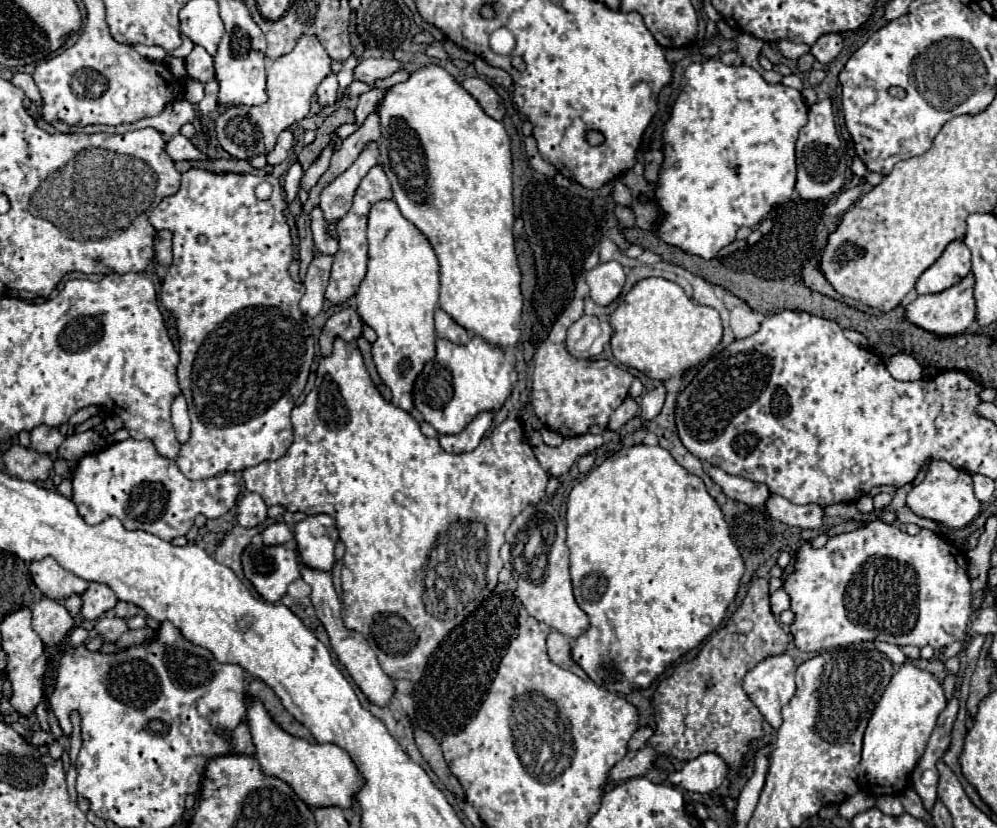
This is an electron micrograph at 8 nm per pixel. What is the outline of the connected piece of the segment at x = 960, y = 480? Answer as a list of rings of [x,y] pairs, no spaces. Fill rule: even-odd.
[[[933,461],[929,471],[925,473],[925,479],[911,489],[907,495],[907,505],[913,513],[925,519],[933,519],[941,525],[947,525],[951,529],[961,529],[967,523],[973,521],[973,517],[979,513],[981,503],[973,495],[973,481],[967,471],[955,469],[945,461]]]

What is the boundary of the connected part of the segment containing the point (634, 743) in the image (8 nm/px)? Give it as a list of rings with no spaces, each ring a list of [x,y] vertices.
[[[637,727],[637,729],[635,729],[635,733],[631,735],[631,739],[629,739],[627,747],[629,747],[631,751],[637,751],[637,749],[645,747],[645,743],[649,741],[649,737],[651,737],[651,735],[653,735],[653,729],[651,729],[651,727]]]

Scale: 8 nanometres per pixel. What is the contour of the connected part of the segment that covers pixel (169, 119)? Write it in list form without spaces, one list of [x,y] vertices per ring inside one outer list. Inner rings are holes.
[[[177,99],[175,103],[169,103],[159,115],[149,117],[149,119],[141,119],[137,123],[129,123],[129,125],[119,125],[119,127],[107,127],[107,125],[89,125],[83,129],[77,127],[69,127],[65,123],[55,121],[55,129],[61,133],[71,133],[71,131],[83,131],[83,133],[125,133],[125,131],[135,131],[135,129],[143,129],[143,127],[153,127],[159,133],[165,135],[165,139],[173,137],[179,133],[181,125],[192,122],[196,116],[194,106],[185,99]]]

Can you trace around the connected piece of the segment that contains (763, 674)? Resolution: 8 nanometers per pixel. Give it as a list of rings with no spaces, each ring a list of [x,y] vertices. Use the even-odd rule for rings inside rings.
[[[787,653],[771,656],[759,661],[747,675],[743,677],[743,689],[749,695],[749,699],[755,703],[755,707],[761,711],[763,719],[773,727],[773,733],[781,727],[781,707],[787,705],[796,691],[794,664]]]

